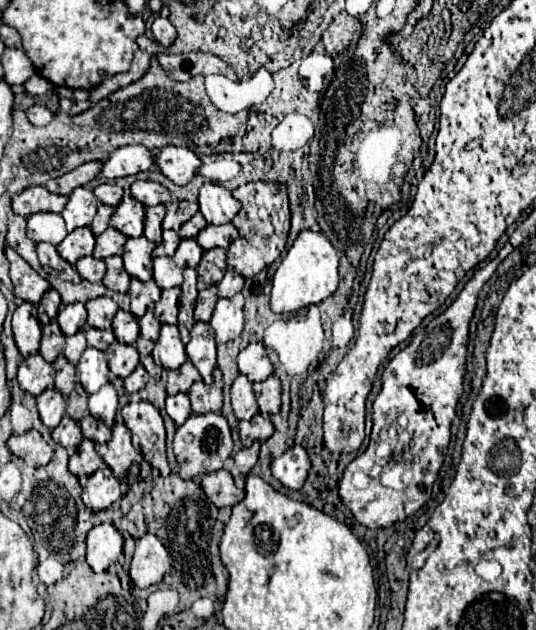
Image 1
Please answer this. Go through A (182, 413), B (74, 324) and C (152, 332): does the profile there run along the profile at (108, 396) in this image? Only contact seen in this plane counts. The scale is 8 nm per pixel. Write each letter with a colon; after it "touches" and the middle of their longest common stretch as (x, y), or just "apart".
A: apart
B: apart
C: apart

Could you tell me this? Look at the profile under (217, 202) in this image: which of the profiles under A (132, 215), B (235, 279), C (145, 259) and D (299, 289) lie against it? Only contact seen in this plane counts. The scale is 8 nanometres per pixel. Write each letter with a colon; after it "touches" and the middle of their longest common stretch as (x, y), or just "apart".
A: apart
B: apart
C: apart
D: apart

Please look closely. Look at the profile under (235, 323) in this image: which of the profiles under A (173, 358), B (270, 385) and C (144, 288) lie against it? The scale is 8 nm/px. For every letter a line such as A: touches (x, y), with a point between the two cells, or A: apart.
A: apart
B: apart
C: apart

